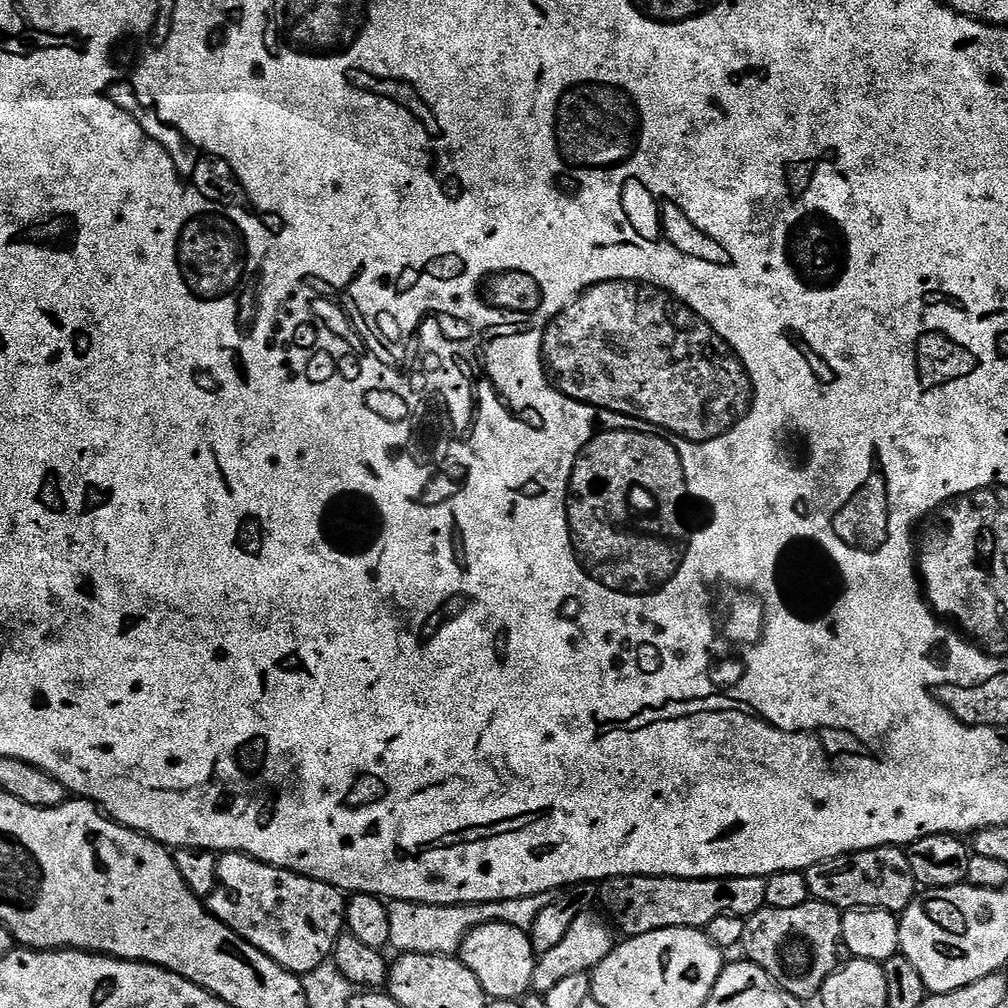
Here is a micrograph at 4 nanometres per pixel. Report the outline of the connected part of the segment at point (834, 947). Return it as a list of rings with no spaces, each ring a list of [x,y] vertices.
[[[810,898],[800,906],[758,909],[744,921],[743,955],[762,966],[790,996],[807,998],[823,989],[826,978],[842,963],[841,909]]]

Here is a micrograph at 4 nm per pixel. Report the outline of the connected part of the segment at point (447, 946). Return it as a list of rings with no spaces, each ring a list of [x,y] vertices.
[[[523,896],[517,900],[498,900],[495,904],[415,904],[394,900],[388,904],[390,914],[390,945],[397,953],[417,952],[450,956],[459,953],[466,937],[473,930],[493,922],[514,924],[528,930],[535,916],[548,904],[549,897]]]

